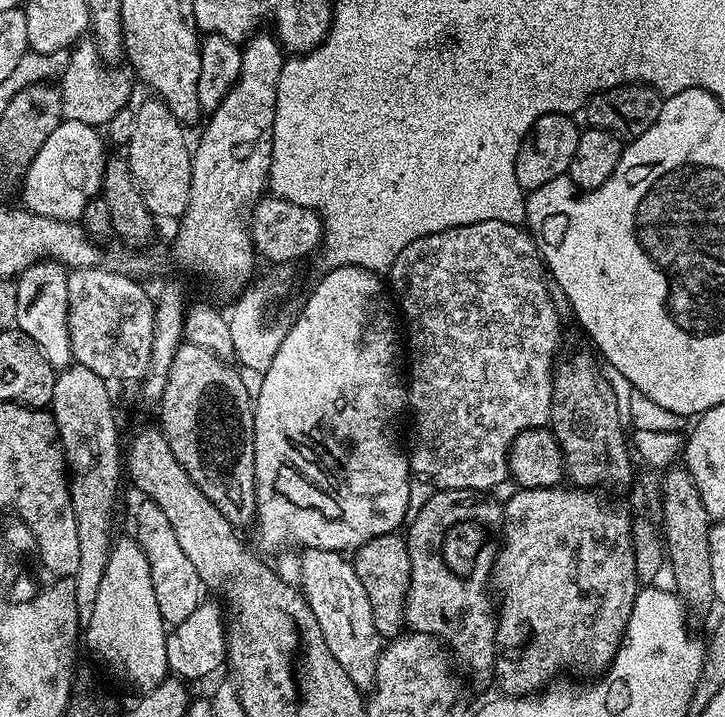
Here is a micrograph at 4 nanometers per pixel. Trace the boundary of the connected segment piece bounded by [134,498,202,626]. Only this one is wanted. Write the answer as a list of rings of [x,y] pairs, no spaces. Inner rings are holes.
[[[147,498],[139,501],[136,508],[136,532],[134,538],[140,544],[140,549],[146,554],[150,562],[150,574],[154,582],[154,598],[158,598],[158,610],[162,614],[165,625],[175,626],[186,622],[190,614],[202,603],[202,585],[198,578],[198,570],[186,558],[182,546],[178,546],[178,537],[174,535],[174,529],[170,527],[170,521],[166,514],[158,510],[154,501]]]

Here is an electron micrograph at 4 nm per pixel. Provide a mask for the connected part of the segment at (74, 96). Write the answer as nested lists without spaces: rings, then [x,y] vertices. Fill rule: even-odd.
[[[79,41],[69,53],[58,87],[62,102],[62,118],[82,122],[95,128],[106,126],[118,110],[129,105],[133,77],[129,71],[106,72],[105,63],[93,41]]]

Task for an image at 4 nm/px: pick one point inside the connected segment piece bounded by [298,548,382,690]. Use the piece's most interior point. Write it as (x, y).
(330, 584)

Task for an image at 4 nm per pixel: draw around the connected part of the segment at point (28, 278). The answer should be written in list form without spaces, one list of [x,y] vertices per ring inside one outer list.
[[[39,260],[31,264],[25,272],[15,277],[14,283],[18,294],[18,314],[16,327],[24,332],[46,354],[46,362],[57,370],[63,370],[73,363],[68,329],[68,285],[69,269],[57,260]]]

